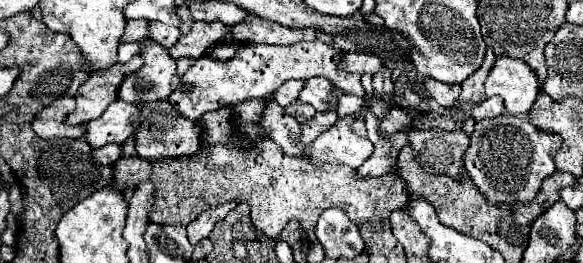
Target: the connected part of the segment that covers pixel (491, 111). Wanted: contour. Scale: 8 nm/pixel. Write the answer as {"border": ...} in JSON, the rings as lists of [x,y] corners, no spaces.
{"border":[[[493,96],[493,98],[487,98],[485,102],[477,104],[473,108],[473,118],[475,120],[485,120],[485,118],[495,118],[499,114],[503,114],[503,104],[501,104],[501,98],[499,96]]]}

